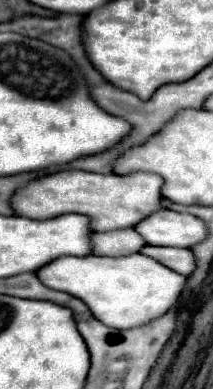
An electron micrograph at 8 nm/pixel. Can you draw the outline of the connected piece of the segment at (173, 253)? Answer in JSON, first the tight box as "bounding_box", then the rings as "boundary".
{"bounding_box":[139,244,195,276],"boundary":[[[147,244],[139,250],[139,254],[153,258],[183,276],[191,274],[191,270],[195,268],[195,256],[191,254],[191,250],[185,250],[185,248],[161,248],[161,246]]]}

